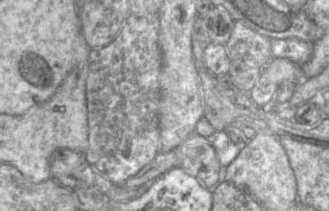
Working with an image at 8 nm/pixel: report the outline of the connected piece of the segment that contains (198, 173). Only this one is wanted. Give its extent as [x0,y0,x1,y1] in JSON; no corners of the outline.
[174,132,221,190]

